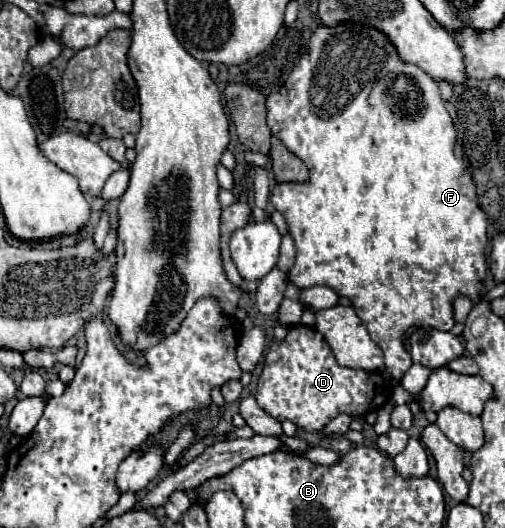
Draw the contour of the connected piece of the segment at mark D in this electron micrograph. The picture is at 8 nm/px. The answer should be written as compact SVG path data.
M296 324L288 328L286 340L272 340L258 380L256 402L276 420L292 420L298 428L312 432L324 428L342 412L366 414L366 410L382 406L388 400L388 384L380 378L370 380L374 376L378 374L338 366L322 334L316 328Z

